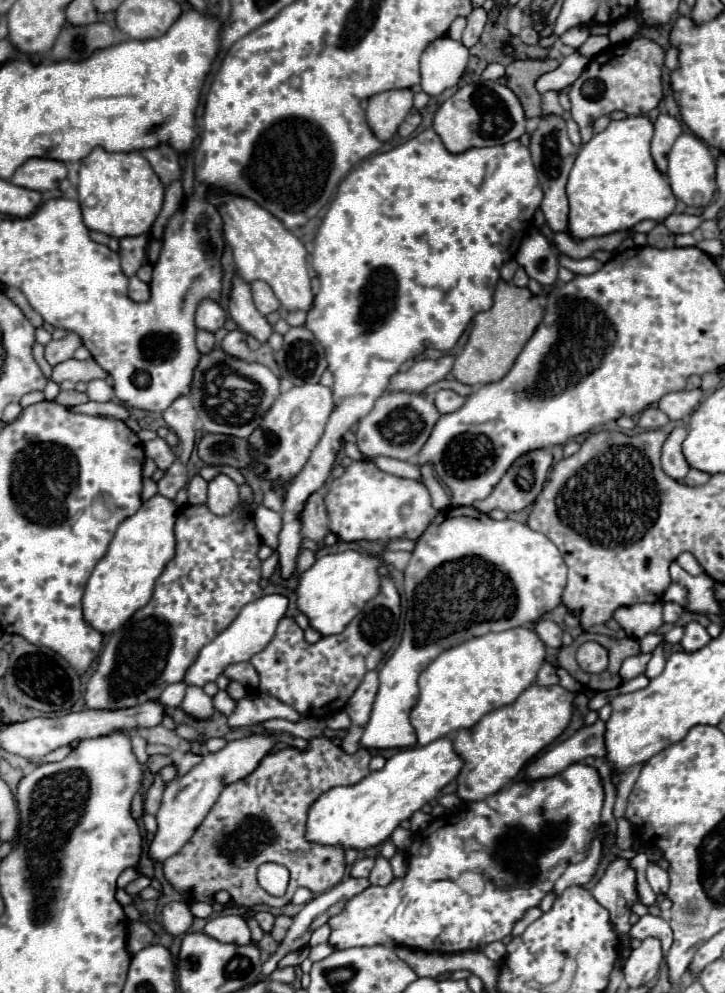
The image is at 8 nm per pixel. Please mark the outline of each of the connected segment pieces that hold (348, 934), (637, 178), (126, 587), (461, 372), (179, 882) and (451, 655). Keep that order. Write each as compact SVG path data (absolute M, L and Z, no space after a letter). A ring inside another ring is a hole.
M573 763L555 777L533 783L513 783L483 801L469 803L459 815L433 821L413 835L413 843L407 851L409 871L403 879L393 879L387 887L371 885L361 897L353 897L339 915L329 919L329 943L335 949L359 945L395 947L401 943L421 951L439 953L439 949L443 949L447 953L459 953L467 949L479 951L493 941L501 941L509 935L515 921L519 921L527 909L537 907L553 889L553 883L569 861L573 861L577 853L579 859L587 855L593 835L601 825L603 799L605 789L599 771L585 763ZM465 871L475 871L485 877L485 891L481 895L471 897L459 889L457 879Z
M625 117L611 121L605 131L593 135L593 139L581 147L577 161L571 169L567 195L569 195L569 233L575 239L589 239L595 235L609 235L615 231L627 231L645 219L663 223L675 211L675 195L667 183L667 177L657 169L649 145L653 137L653 123L647 117Z
M155 495L143 501L141 509L119 525L107 555L97 563L85 587L83 613L91 627L101 633L111 633L119 629L137 609L147 605L157 577L175 553L173 525L177 521L177 511L179 507L171 499Z
M499 281L495 287L493 307L489 311L477 313L473 319L473 329L469 335L467 345L463 347L461 355L453 363L453 377L465 385L485 385L499 381L515 363L519 351L523 349L525 341L531 337L531 319L533 309L537 309L537 325L543 319L543 307L539 305L539 297L533 295L527 287L517 287L507 281Z
M313 737L307 749L285 747L269 753L261 765L243 781L227 785L209 815L193 833L191 841L179 853L165 859L163 871L167 881L183 895L197 901L211 901L211 897L225 889L237 905L269 905L285 907L297 887L307 887L313 893L323 893L335 887L345 875L343 849L323 847L305 841L305 819L309 805L325 791L337 785L355 785L369 771L371 753L361 747L349 755L327 737ZM273 861L285 865L291 873L289 889L283 897L271 897L257 883L255 871L261 863Z
M515 627L503 633L487 633L483 637L473 637L457 647L441 653L419 677L419 701L411 711L411 723L417 731L419 745L447 737L457 729L471 729L485 713L511 705L527 687L537 679L537 671L545 663L545 645L537 633L529 627Z

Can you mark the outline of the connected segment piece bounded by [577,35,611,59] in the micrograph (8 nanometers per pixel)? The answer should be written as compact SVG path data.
M599 35L599 37L589 37L577 51L583 55L583 57L587 57L587 59L593 59L597 53L603 53L605 49L609 49L609 39L607 37L603 37L603 35Z

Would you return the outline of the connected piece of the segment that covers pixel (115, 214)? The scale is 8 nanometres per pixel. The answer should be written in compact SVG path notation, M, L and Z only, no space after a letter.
M101 147L93 149L81 161L77 191L85 225L91 231L99 231L115 239L149 233L161 211L165 195L161 179L139 151L109 153Z

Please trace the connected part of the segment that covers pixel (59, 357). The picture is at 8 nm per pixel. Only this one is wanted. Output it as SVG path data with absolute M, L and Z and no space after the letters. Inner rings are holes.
M69 331L63 339L51 341L45 345L45 359L49 361L49 365L57 365L61 361L71 359L73 353L77 351L77 347L81 347L81 337L77 337L77 333L73 333L73 331Z

